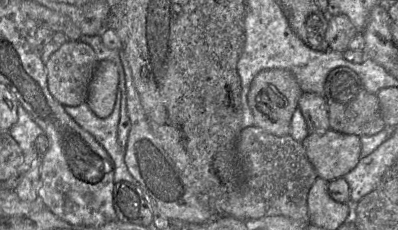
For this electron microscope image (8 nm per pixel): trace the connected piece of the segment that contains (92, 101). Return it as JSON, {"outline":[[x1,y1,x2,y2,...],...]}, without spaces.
{"outline":[[101,60,88,88,87,104,100,118,109,116,116,102,119,83,118,67,109,60]]}

